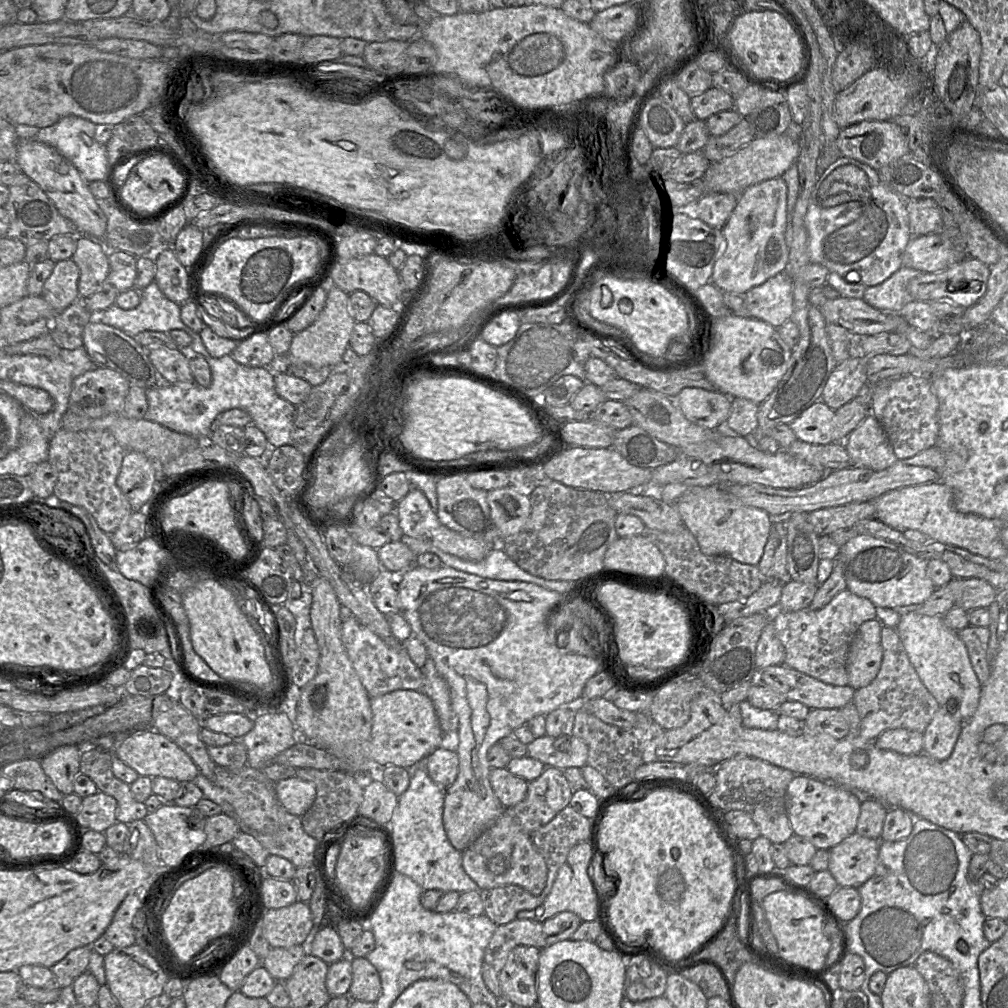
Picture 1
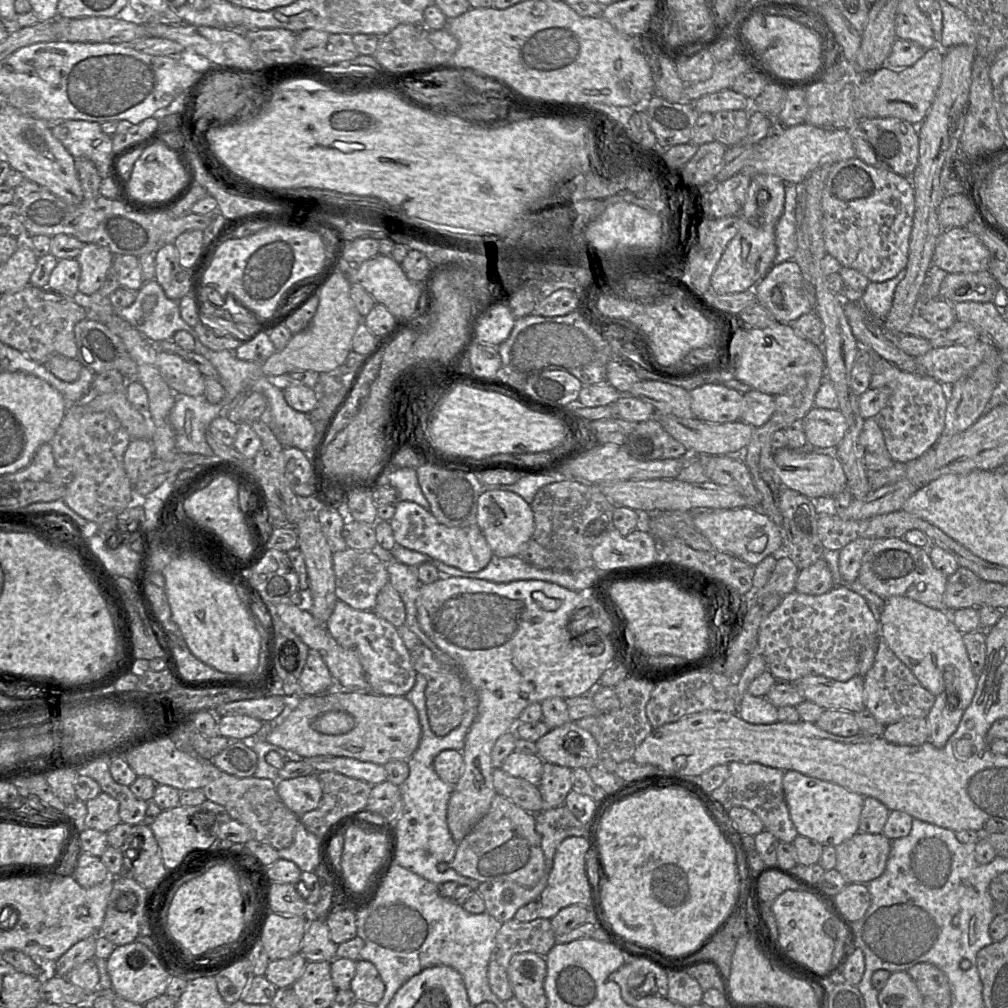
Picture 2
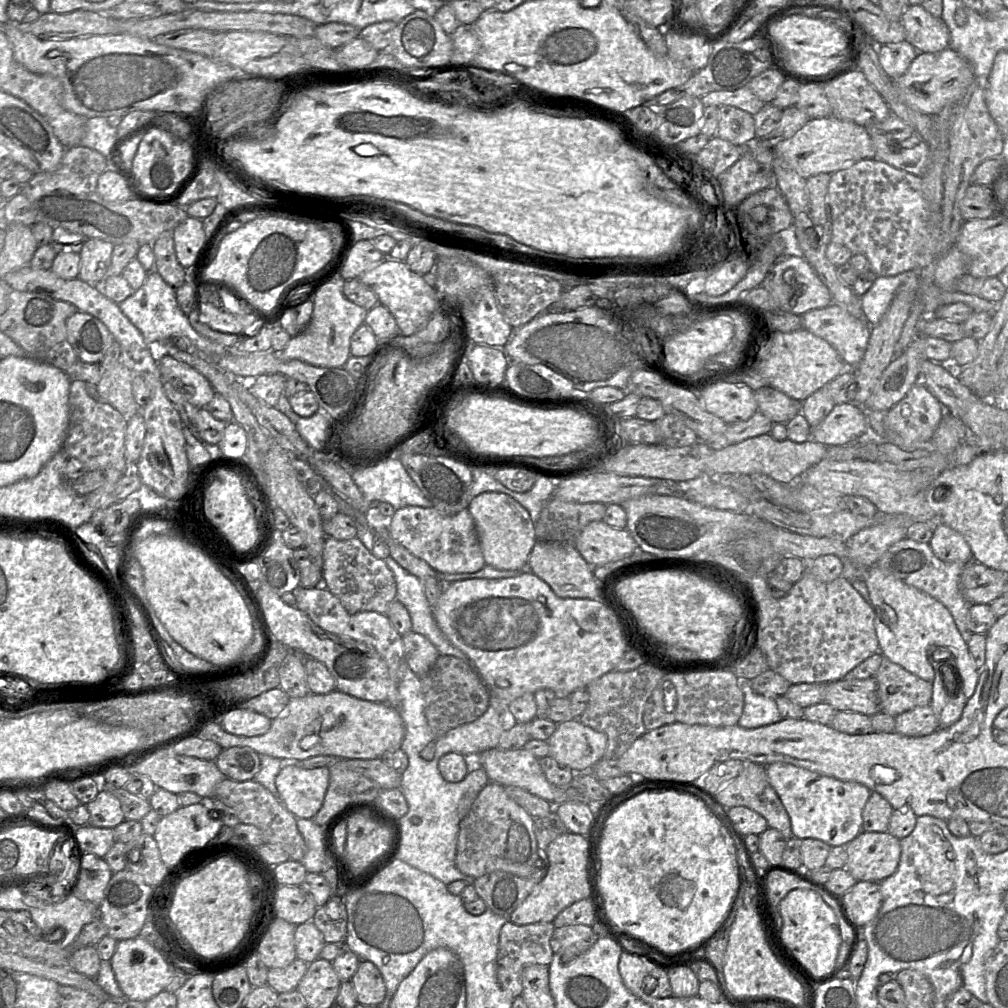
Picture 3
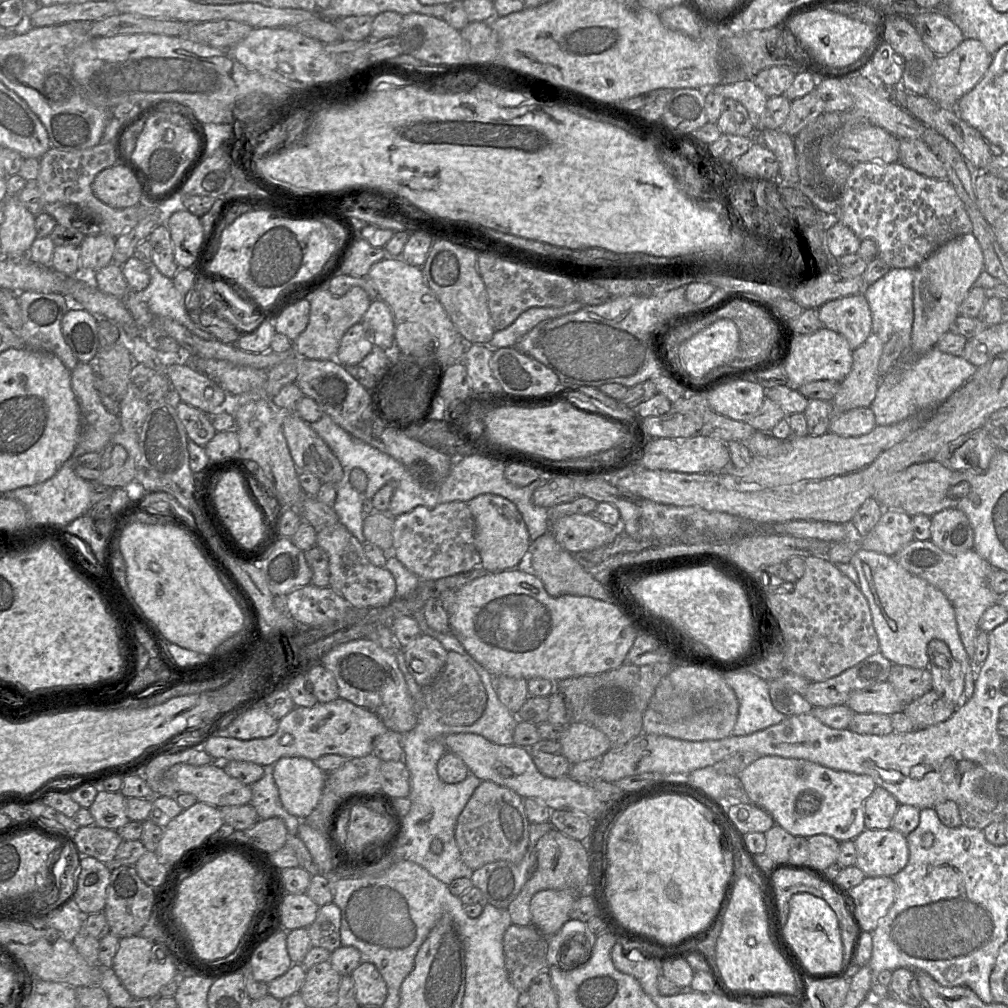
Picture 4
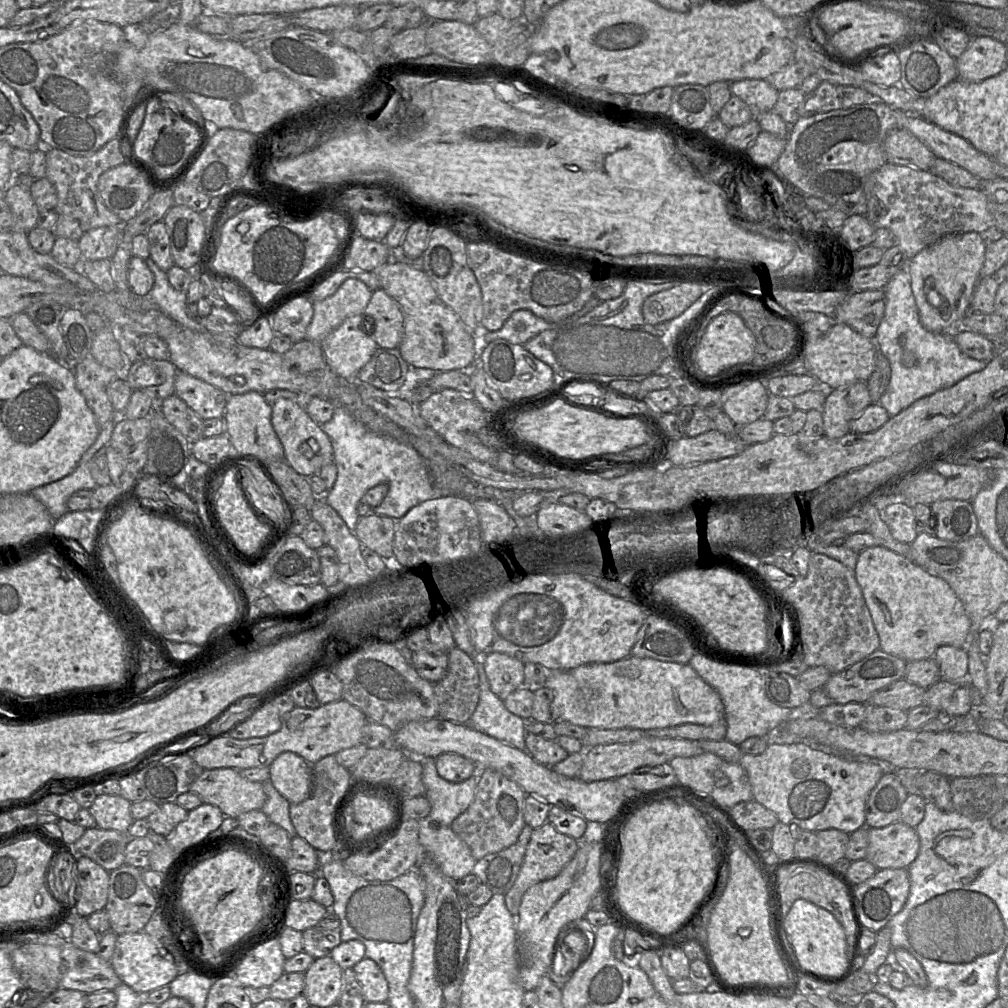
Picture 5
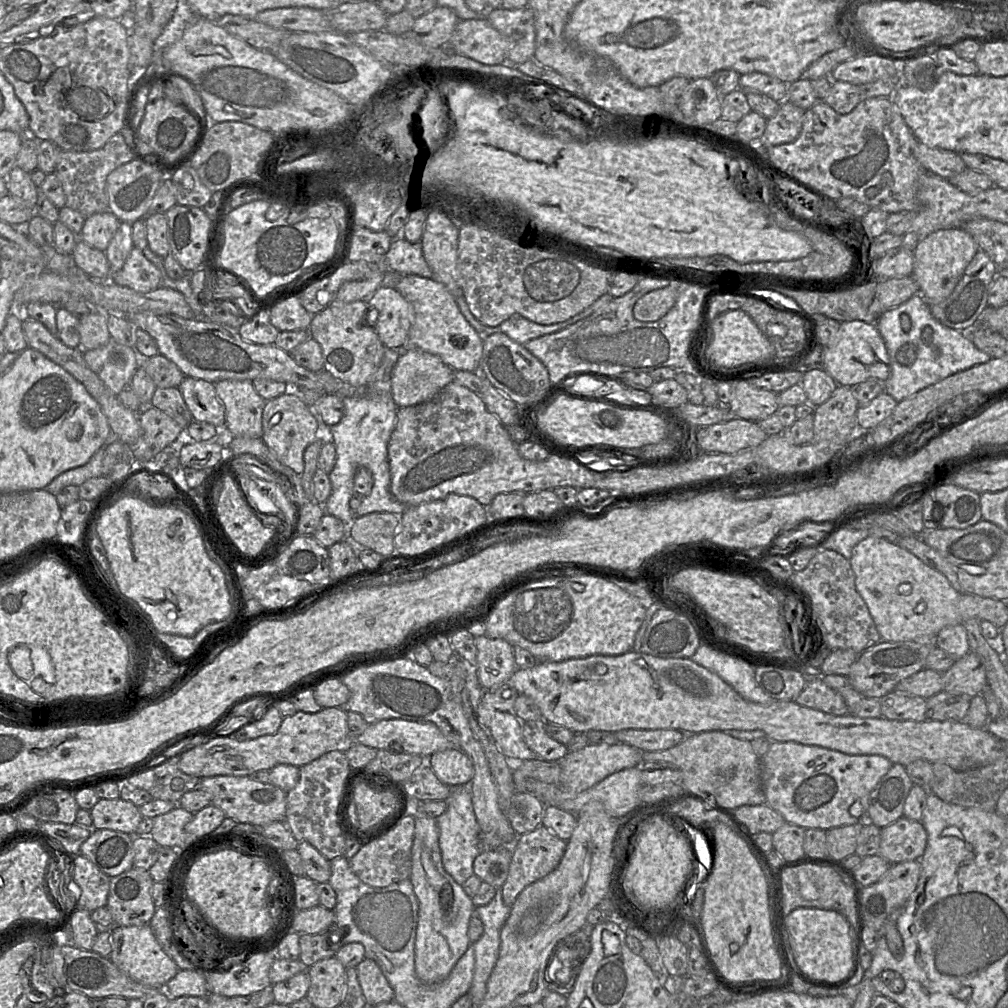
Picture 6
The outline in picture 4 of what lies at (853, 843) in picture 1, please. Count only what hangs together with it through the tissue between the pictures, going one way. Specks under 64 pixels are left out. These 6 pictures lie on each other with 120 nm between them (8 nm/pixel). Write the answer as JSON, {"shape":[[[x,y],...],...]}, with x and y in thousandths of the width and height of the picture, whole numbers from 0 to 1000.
{"shape":[[[886,821],[872,823],[858,822],[846,834],[850,845],[848,859],[855,863],[859,870],[887,870],[901,856],[902,841],[900,829]]]}

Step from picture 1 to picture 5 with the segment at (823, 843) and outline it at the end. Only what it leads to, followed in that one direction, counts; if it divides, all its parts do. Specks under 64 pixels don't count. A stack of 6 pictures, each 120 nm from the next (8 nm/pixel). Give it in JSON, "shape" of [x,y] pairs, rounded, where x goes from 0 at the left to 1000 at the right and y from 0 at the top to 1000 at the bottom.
{"shape":[[[719,733],[692,735],[698,747],[707,747],[723,757],[734,758],[741,766],[747,794],[768,806],[775,816],[805,825],[831,822],[844,827],[859,819],[861,790],[878,767],[869,756],[833,751],[797,737],[764,736],[758,747],[743,749]]]}

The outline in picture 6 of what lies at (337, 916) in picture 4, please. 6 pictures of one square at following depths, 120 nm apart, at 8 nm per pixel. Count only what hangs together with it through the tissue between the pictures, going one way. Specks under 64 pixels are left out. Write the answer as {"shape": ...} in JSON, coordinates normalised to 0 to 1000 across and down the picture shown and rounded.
{"shape":[[[333,916],[322,924],[313,927],[298,927],[297,951],[305,958],[313,954],[331,949],[333,944],[344,936],[340,936],[341,923]]]}

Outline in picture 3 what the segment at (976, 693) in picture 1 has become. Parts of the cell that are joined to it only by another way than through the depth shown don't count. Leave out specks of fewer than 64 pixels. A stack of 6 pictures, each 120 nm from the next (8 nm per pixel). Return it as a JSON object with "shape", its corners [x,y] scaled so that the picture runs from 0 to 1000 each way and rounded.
{"shape":[[[870,561],[856,563],[855,574],[862,586],[864,600],[868,607],[868,625],[873,641],[872,647],[883,656],[895,661],[898,665],[918,676],[926,678],[928,668],[921,653],[921,643],[925,640],[938,642],[948,656],[949,665],[955,676],[957,691],[962,693],[969,681],[970,663],[962,649],[959,631],[952,627],[944,609],[938,601],[924,590],[876,566]]]}

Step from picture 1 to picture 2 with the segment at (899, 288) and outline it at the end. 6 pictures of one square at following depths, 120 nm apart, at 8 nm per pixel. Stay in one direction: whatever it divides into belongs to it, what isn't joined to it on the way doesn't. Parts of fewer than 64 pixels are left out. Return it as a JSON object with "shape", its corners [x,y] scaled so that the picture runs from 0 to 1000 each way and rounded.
{"shape":[[[899,266],[887,276],[877,280],[862,280],[856,289],[854,300],[860,309],[870,317],[875,318],[882,311],[887,289],[891,281],[899,274]]]}

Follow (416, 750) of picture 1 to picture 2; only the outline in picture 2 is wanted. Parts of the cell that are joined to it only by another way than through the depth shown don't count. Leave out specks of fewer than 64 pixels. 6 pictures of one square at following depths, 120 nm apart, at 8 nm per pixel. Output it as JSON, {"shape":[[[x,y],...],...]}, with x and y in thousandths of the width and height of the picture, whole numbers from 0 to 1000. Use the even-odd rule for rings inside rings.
{"shape":[[[333,683],[325,684],[321,688],[299,690],[295,700],[284,711],[279,711],[274,719],[271,718],[264,728],[264,735],[285,744],[292,751],[337,750],[382,759],[387,754],[405,754],[415,742],[418,727],[414,703],[402,690],[342,687]],[[327,705],[342,705],[349,709],[352,714],[350,723],[336,729],[320,728],[313,724],[312,714],[316,709]]]}

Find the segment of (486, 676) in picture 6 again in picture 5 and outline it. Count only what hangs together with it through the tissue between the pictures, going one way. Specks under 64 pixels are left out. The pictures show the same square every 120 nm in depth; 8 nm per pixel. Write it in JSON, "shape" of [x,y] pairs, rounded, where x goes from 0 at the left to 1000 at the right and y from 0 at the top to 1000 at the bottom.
{"shape":[[[497,647],[479,651],[479,660],[488,687],[500,694],[521,680],[520,658]]]}

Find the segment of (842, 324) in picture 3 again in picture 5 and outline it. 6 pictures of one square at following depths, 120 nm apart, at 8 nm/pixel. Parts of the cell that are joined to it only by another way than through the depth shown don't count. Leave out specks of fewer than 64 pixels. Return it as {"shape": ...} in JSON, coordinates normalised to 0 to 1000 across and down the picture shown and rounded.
{"shape":[[[876,287],[844,291],[831,306],[827,321],[839,321],[853,332],[865,337],[876,315],[877,308]]]}

